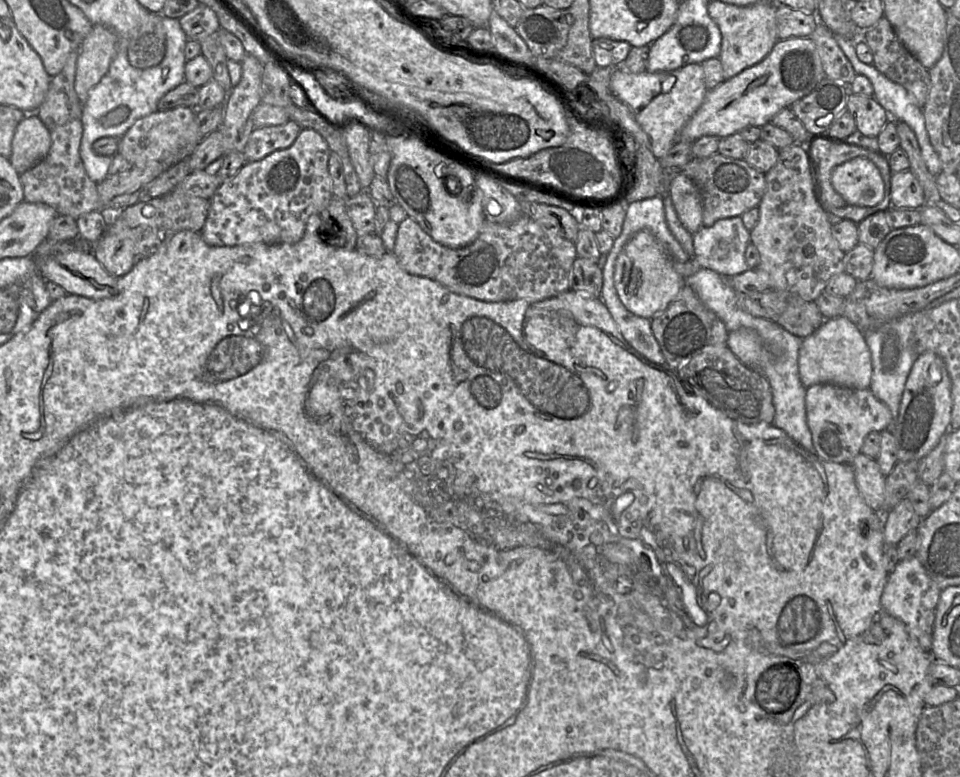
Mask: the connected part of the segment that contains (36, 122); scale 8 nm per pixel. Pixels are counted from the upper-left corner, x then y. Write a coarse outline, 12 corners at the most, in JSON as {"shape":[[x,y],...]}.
{"shape":[[36,113],[16,127],[9,160],[21,175],[43,160],[50,130]]}

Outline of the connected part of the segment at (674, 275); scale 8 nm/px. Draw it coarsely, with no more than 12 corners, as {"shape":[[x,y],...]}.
{"shape":[[635,233],[617,257],[625,308],[652,319],[685,284],[664,245]]}

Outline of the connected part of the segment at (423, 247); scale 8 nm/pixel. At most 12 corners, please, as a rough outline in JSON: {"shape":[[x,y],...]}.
{"shape":[[407,216],[408,273],[487,302],[568,291],[574,242],[527,216],[462,248]]}

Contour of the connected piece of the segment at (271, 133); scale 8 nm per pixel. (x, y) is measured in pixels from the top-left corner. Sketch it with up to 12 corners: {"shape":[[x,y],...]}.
{"shape":[[291,120],[255,128],[246,163],[290,147],[301,129]]}

